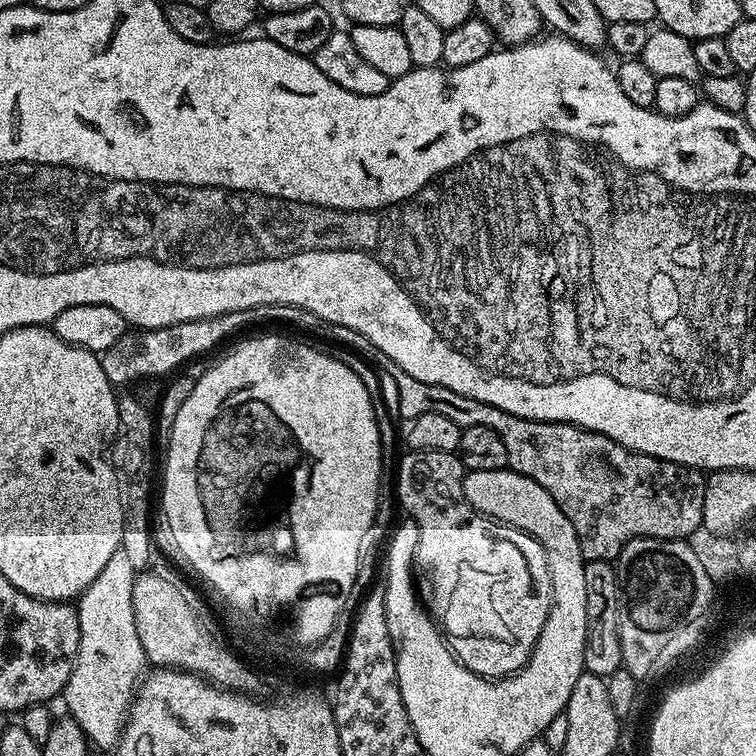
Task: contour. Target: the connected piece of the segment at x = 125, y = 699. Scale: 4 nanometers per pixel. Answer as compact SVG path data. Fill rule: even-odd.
M123 550L111 555L106 567L86 586L75 605L78 614L78 654L62 693L67 715L78 722L89 745L115 749L124 722L146 672L138 626L134 626L134 582L138 569Z

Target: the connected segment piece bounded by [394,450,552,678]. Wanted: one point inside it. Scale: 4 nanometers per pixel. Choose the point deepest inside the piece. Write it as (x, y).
(488, 586)

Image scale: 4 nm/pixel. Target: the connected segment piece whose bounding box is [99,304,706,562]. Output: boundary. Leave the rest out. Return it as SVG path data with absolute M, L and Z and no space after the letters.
M267 304L266 306L254 306L250 310L238 310L237 312L230 312L228 314L222 314L221 316L215 316L209 320L191 320L190 322L182 322L181 324L175 324L174 326L166 326L165 328L146 328L143 330L128 330L125 331L122 338L118 338L118 342L114 342L114 346L110 346L110 350L99 353L100 365L102 370L106 374L106 378L114 386L121 386L120 384L132 384L135 380L140 380L143 376L164 376L167 372L175 373L176 367L179 364L184 364L187 360L192 360L195 356L200 356L203 352L208 352L211 348L219 346L223 340L231 338L235 332L240 332L243 328L248 328L251 324L293 324L300 332L309 332L312 336L321 336L324 340L337 340L338 343L344 344L340 346L347 346L351 351L358 353L359 356L363 356L364 361L371 364L376 369L377 373L386 375L392 379L392 384L396 387L396 404L394 400L394 408L398 413L400 411L399 419L407 422L418 418L418 414L442 414L445 418L450 418L450 422L454 422L461 430L474 426L475 424L481 424L482 426L490 426L490 430L498 430L498 434L502 438L502 442L506 442L506 454L508 455L508 468L513 472L522 474L526 478L530 478L534 482L538 482L538 486L542 486L542 490L546 490L546 494L550 494L550 498L554 498L554 502L558 502L558 510L562 510L562 514L566 514L566 518L570 518L570 522L574 526L574 534L578 534L578 542L580 543L580 549L584 555L585 561L589 560L606 560L609 562L615 561L616 557L620 555L620 551L627 545L628 541L638 538L639 536L649 536L650 538L658 538L659 540L683 540L687 541L692 532L698 530L698 528L704 522L704 486L706 483L706 476L703 471L695 468L687 468L684 464L671 464L665 460L656 460L652 456L643 456L641 452L632 452L626 446L622 446L618 442L614 442L610 438L606 438L602 434L597 432L591 432L585 428L575 428L573 424L559 424L558 422L538 422L537 420L527 420L526 418L518 418L514 414L506 414L502 410L498 410L494 406L489 404L483 404L478 402L474 398L466 398L466 394L457 394L454 390L446 390L446 386L434 386L430 382L418 382L418 378L414 378L410 374L406 374L406 370L402 370L397 366L390 358L386 358L386 354L382 354L382 350L378 350L369 342L366 338L362 338L362 334L358 334L358 330L350 330L350 326L338 326L334 322L326 322L322 318L318 318L318 314L310 314L310 310L302 310L302 306L286 306L285 304Z

